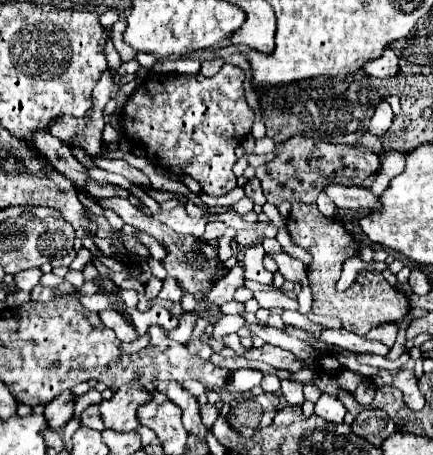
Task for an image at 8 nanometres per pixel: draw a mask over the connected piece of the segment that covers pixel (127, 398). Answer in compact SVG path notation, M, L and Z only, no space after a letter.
M122 385L112 399L100 403L100 413L108 429L114 431L134 431L138 429L138 405L146 405L152 393L144 389L144 385Z

